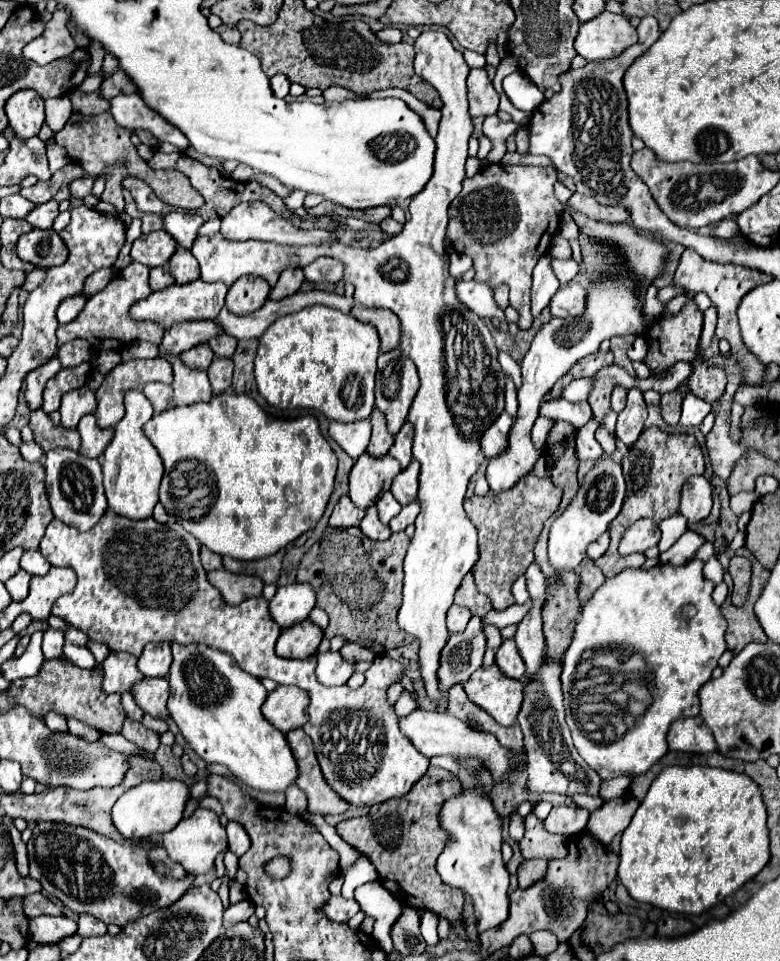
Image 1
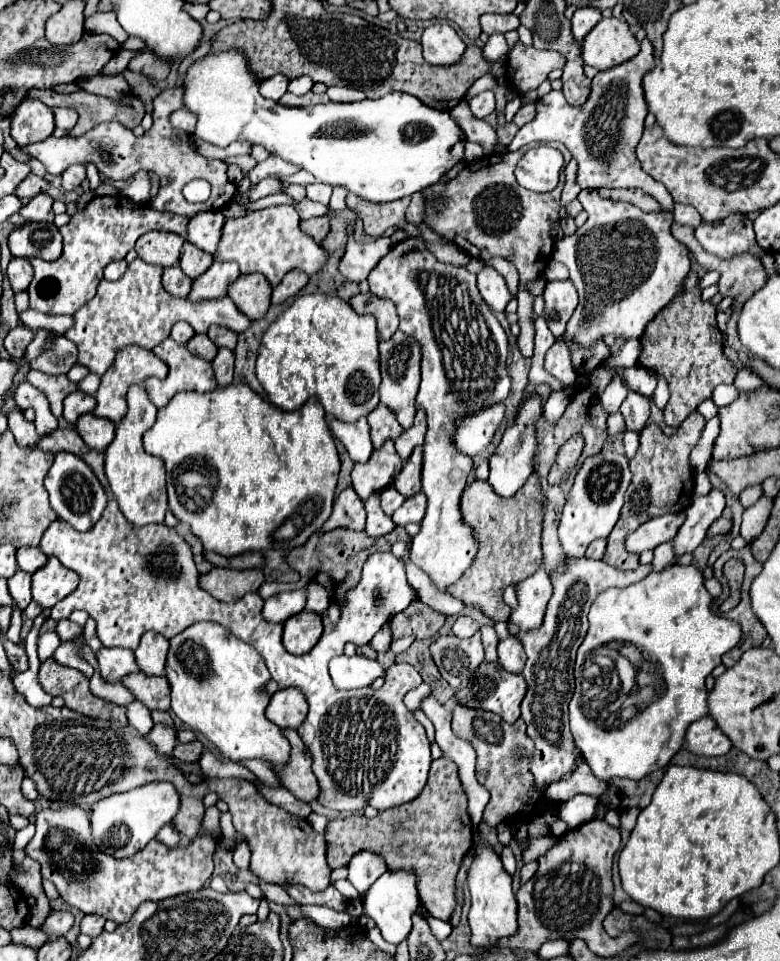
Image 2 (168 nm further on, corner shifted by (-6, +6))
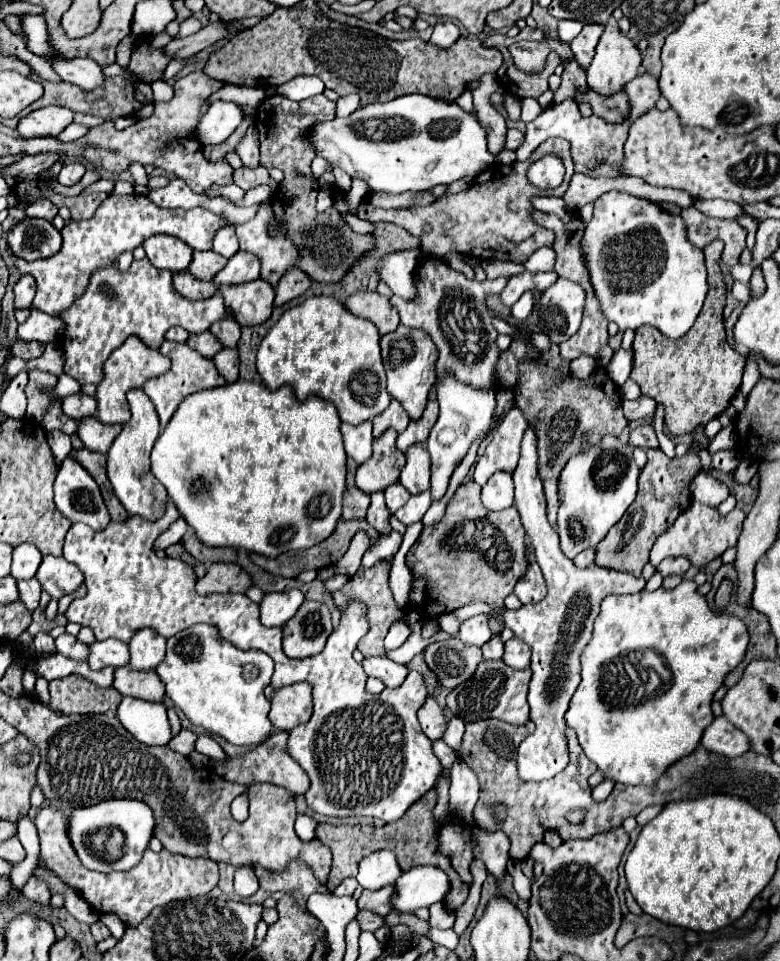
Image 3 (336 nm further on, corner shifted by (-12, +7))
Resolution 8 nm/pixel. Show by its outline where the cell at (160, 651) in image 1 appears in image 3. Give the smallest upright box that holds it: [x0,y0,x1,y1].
[128,628,166,670]

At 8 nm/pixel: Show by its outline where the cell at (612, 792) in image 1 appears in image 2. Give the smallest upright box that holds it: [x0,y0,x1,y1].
[544,763,608,801]

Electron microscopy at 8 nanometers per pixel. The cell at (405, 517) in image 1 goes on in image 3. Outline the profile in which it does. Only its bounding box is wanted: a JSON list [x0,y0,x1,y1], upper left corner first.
[394,492,432,524]

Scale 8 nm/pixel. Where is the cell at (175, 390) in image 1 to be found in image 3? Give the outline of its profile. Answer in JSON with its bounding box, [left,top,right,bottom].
[142,340,226,430]

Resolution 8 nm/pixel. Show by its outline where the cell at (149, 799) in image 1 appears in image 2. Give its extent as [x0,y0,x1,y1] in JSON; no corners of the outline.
[90,781,180,857]

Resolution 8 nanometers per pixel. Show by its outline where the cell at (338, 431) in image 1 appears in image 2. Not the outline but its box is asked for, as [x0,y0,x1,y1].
[330,417,374,463]

